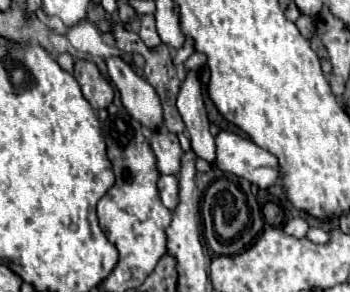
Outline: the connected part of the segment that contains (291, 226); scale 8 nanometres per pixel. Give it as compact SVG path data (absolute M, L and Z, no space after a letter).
M295 218L295 220L289 220L283 224L283 232L293 236L293 238L305 238L307 236L307 222L303 218Z

